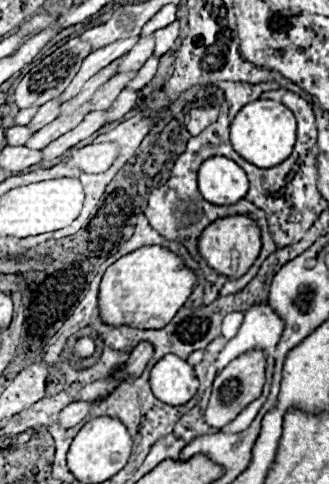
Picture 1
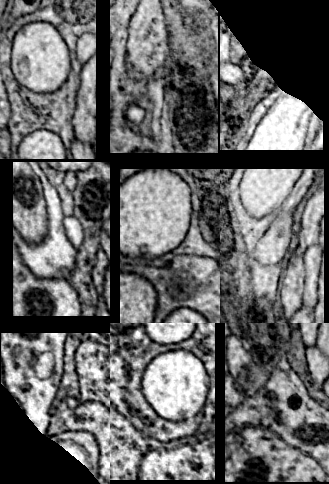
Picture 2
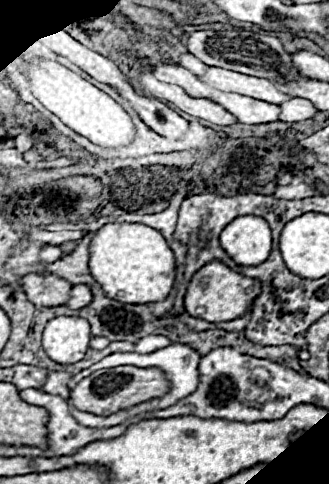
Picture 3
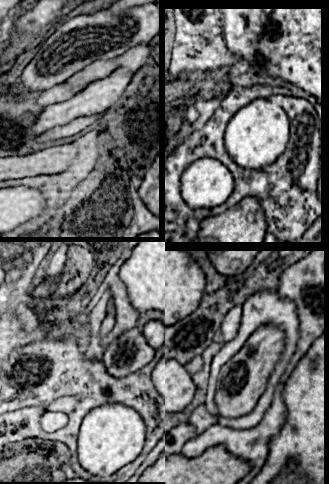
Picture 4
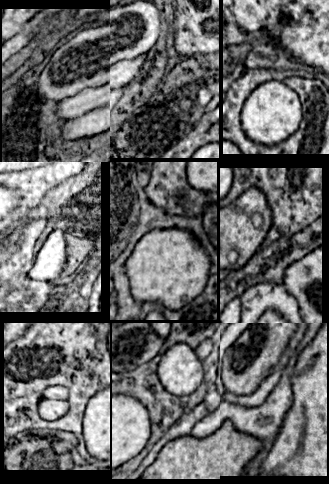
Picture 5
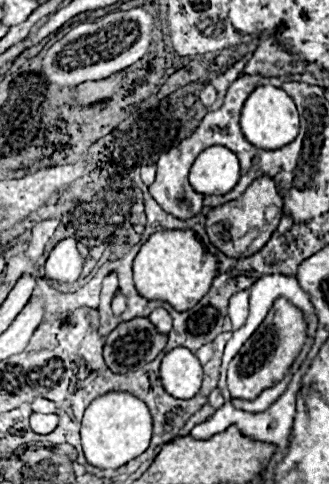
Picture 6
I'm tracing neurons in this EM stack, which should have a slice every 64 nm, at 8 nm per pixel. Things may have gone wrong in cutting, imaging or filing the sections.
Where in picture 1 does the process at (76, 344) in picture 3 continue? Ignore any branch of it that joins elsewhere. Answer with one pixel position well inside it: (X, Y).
(173, 382)

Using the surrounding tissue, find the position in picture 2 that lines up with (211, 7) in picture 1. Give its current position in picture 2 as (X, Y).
(311, 433)

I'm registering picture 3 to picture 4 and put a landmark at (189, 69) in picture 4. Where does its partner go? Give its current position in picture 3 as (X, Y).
(324, 150)

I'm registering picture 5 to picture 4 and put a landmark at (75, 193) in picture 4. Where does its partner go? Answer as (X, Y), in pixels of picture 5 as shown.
(72, 188)

